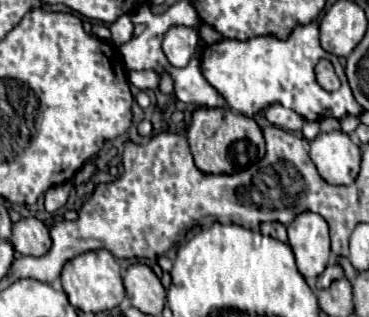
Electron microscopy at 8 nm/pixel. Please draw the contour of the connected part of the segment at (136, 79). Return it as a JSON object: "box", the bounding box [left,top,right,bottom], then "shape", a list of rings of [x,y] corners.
{"box":[129,70,159,90],"shape":[[[143,70],[143,72],[129,72],[129,82],[133,86],[137,86],[139,90],[153,90],[159,84],[159,74],[151,72],[151,70]]]}

